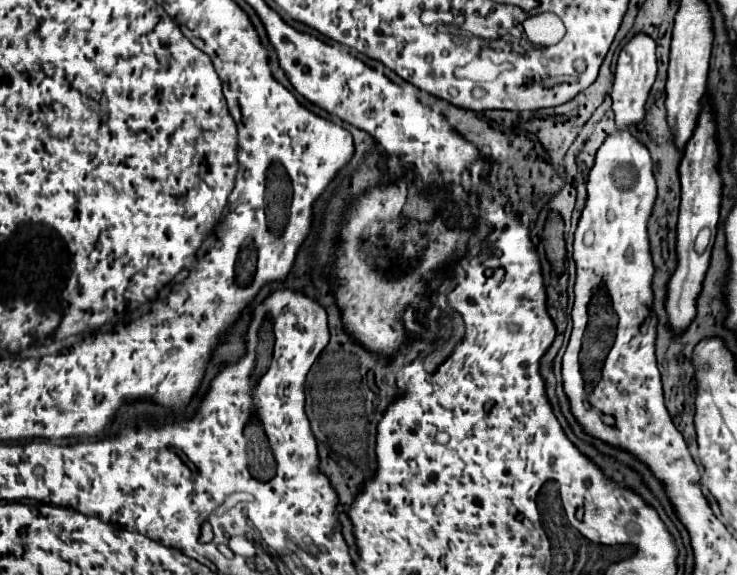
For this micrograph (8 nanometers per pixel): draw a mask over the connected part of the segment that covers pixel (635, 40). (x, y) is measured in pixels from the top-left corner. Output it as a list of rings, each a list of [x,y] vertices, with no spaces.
[[[637,32],[623,46],[617,66],[615,66],[615,80],[613,80],[613,88],[611,88],[611,98],[613,98],[613,112],[615,112],[617,128],[627,128],[643,118],[645,102],[647,102],[649,90],[655,82],[655,74],[657,74],[655,40],[647,32]]]

